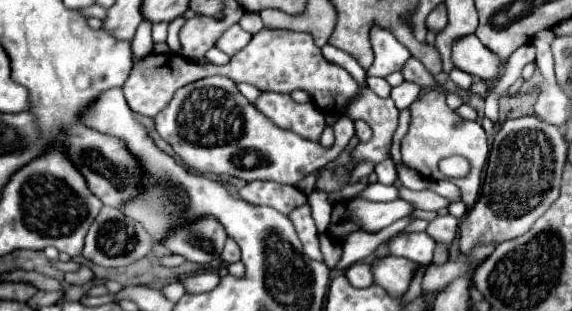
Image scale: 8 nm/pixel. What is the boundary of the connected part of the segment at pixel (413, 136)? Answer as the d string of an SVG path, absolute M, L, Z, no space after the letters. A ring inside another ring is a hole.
M433 88L425 92L419 100L415 100L409 106L411 112L411 124L409 132L401 140L401 160L405 166L417 170L429 180L447 180L445 174L439 172L437 164L439 160L447 156L463 156L471 164L471 170L463 178L451 178L453 184L459 186L463 194L463 202L467 206L473 206L479 196L479 186L481 186L481 172L489 158L489 145L485 130L481 128L479 122L471 122L461 118L457 112L453 112L447 102L445 102L445 90L443 88ZM471 202L471 204L469 204Z

